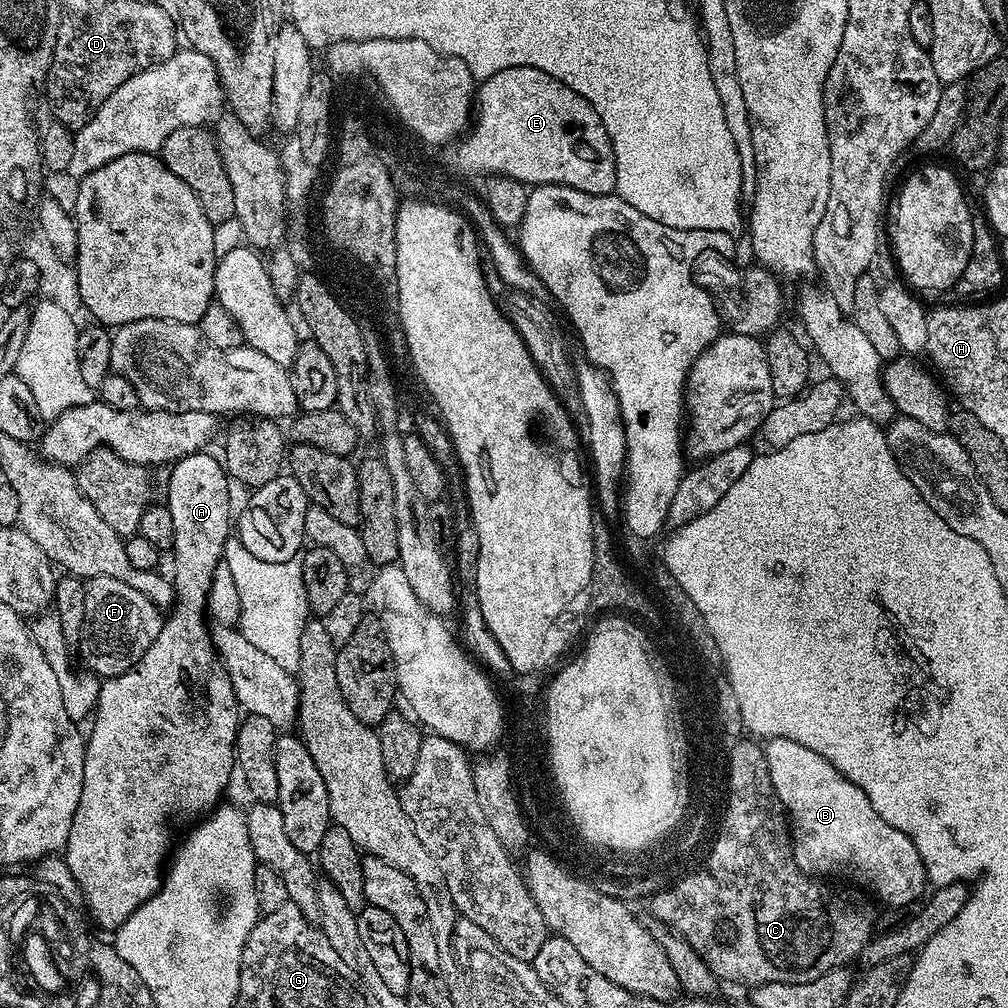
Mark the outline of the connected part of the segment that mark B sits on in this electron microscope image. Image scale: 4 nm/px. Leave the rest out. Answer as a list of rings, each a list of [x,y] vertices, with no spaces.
[[[789,736],[769,740],[763,749],[776,799],[790,821],[792,857],[801,872],[813,878],[845,876],[869,888],[884,906],[892,910],[904,910],[908,904],[925,895],[923,892],[928,884],[928,875],[918,854],[918,846],[914,846],[914,842],[910,842],[902,830],[894,830],[894,826],[890,826],[890,822],[886,822],[886,818],[882,818],[882,814],[870,806],[870,798],[866,798],[862,789],[851,784],[841,772],[834,770],[834,766],[830,766],[822,754],[814,754],[814,750],[794,742]]]

